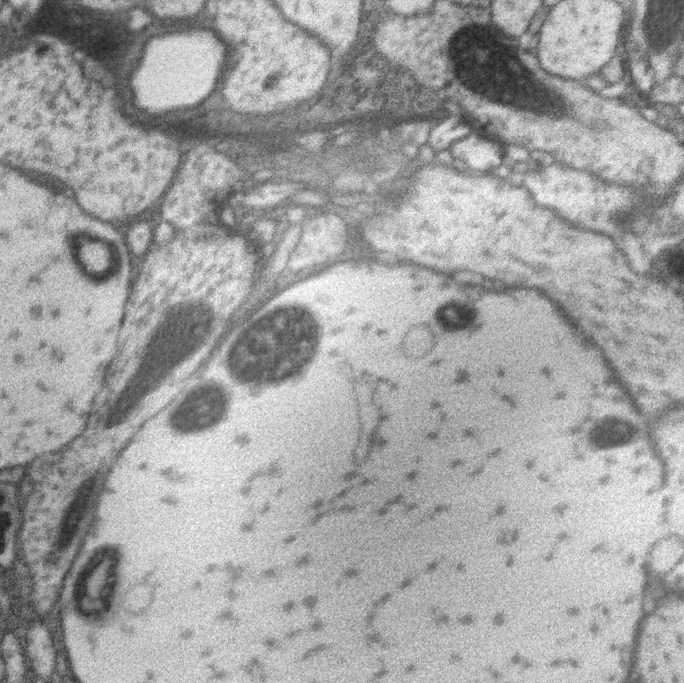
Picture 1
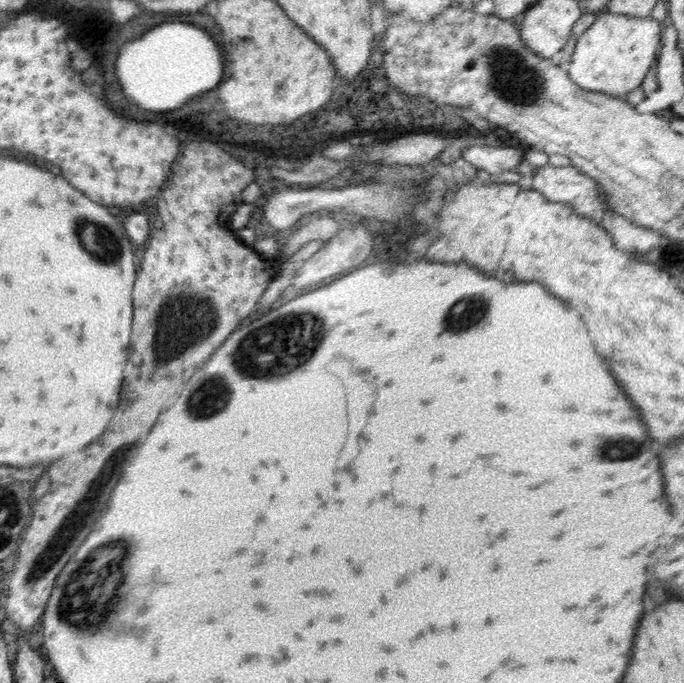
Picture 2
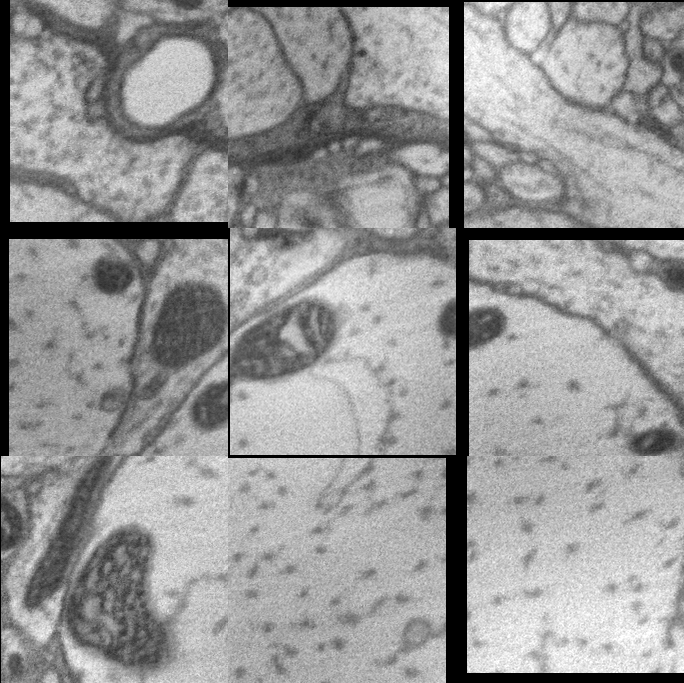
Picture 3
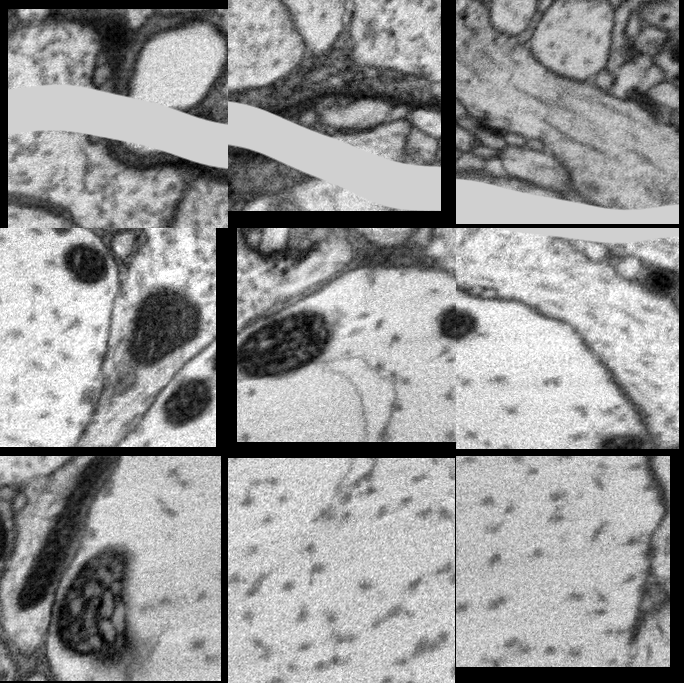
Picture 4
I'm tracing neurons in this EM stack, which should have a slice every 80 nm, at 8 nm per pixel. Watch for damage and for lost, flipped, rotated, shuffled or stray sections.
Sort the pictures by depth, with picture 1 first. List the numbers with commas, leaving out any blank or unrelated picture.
1, 2, 4, 3

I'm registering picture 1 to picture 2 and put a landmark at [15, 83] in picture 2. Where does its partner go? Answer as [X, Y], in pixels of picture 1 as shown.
[29, 99]

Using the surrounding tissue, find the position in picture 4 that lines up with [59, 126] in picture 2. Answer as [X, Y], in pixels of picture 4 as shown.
[72, 173]

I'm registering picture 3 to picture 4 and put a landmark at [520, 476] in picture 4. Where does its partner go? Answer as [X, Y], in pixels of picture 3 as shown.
[546, 472]

